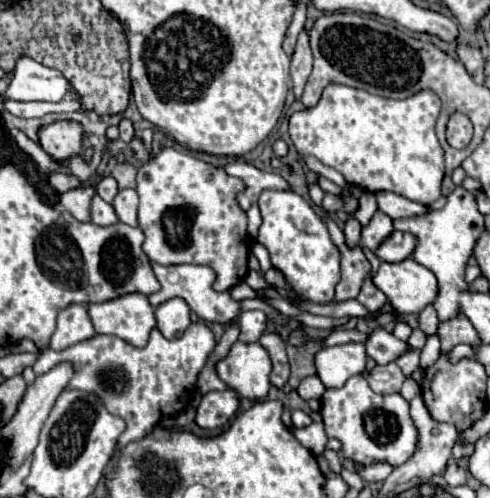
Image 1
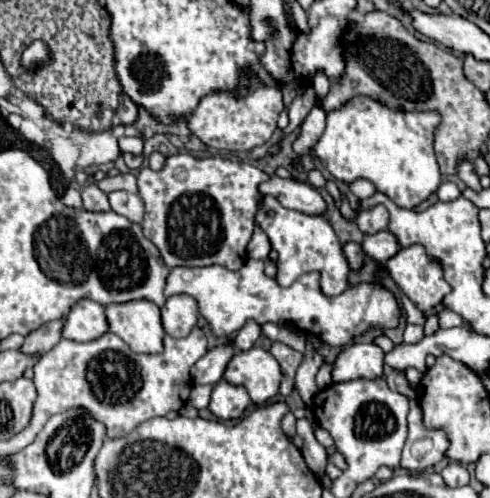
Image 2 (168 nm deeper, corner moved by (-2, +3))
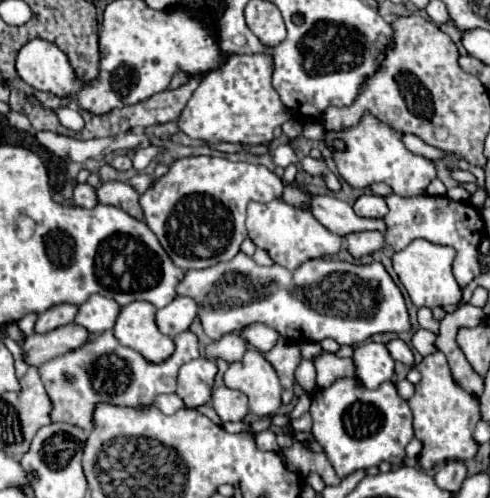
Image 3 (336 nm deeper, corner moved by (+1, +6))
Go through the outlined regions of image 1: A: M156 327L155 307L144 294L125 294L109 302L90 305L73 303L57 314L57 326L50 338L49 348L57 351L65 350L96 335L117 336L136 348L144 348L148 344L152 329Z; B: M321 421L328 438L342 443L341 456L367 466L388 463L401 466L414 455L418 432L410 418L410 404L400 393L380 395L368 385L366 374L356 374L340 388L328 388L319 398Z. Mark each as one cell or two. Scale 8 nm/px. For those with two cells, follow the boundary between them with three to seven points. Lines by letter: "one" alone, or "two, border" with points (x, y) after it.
A: two, border (87, 305), (88, 316), (97, 334)
B: one

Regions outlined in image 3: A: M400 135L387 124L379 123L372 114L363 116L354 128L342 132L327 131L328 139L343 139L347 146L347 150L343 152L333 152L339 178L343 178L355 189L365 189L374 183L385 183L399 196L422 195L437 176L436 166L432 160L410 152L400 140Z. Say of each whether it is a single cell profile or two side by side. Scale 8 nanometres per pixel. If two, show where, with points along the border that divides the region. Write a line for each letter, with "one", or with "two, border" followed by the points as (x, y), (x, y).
A: one

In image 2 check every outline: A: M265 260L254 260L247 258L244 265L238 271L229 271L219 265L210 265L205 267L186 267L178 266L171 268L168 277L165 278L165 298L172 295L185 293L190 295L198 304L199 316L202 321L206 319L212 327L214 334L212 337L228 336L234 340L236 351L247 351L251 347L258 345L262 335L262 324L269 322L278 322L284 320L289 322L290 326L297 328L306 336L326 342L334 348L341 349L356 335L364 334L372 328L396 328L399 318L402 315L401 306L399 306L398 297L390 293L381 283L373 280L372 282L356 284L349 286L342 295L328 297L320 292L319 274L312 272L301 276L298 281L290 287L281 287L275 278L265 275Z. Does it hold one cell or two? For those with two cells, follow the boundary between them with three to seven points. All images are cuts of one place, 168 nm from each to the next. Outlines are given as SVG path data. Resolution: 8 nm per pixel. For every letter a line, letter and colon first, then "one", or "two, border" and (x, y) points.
A: two, border (261, 324), (256, 320), (249, 319), (231, 336)

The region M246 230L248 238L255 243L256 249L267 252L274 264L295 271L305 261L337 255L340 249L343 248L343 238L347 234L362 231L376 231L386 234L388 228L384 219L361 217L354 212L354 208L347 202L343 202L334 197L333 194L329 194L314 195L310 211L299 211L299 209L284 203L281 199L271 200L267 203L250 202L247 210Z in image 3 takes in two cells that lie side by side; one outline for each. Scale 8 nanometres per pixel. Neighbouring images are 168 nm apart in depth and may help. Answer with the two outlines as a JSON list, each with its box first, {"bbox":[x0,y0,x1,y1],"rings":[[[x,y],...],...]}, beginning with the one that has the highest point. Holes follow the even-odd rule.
[{"bbox":[310,195,387,236],"rings":[[[314,195],[310,214],[315,217],[327,231],[337,236],[347,236],[355,232],[376,231],[387,233],[387,223],[384,219],[361,217],[354,212],[347,202],[329,195]]]},{"bbox":[246,199,343,270],"rings":[[[281,199],[271,202],[250,202],[247,210],[246,230],[256,249],[267,252],[274,264],[294,270],[312,259],[337,255],[343,248],[343,238],[327,231],[310,211],[299,211]]]}]

